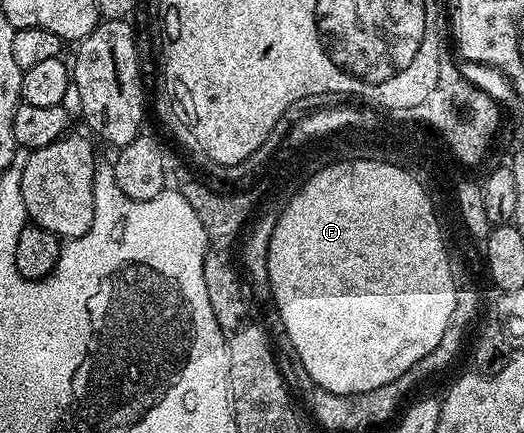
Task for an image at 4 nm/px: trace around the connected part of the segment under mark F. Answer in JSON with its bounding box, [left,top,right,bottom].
[264,163,455,395]

